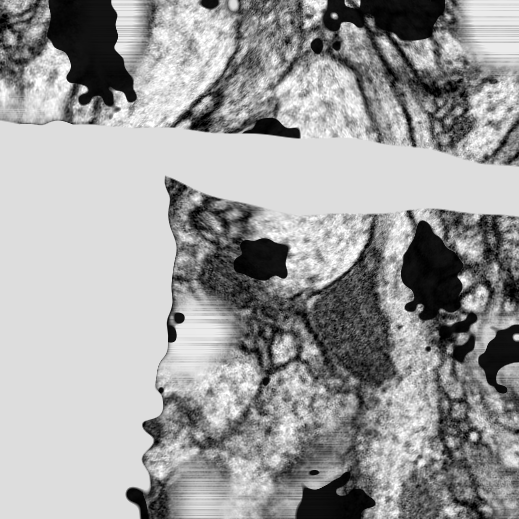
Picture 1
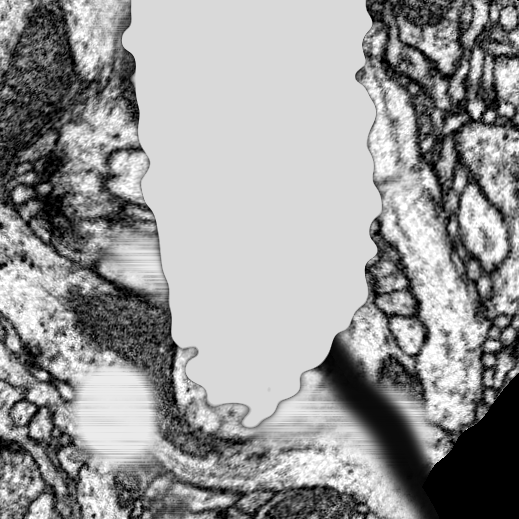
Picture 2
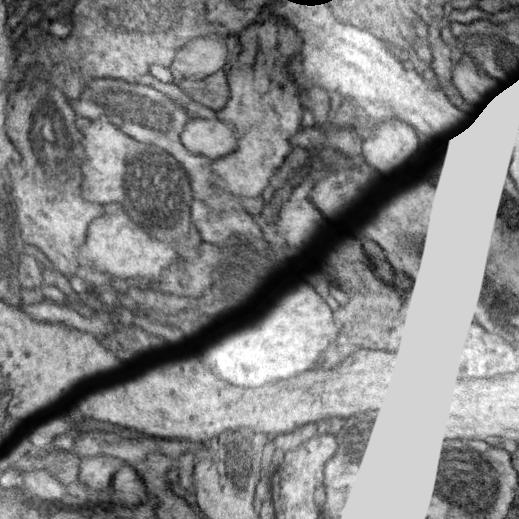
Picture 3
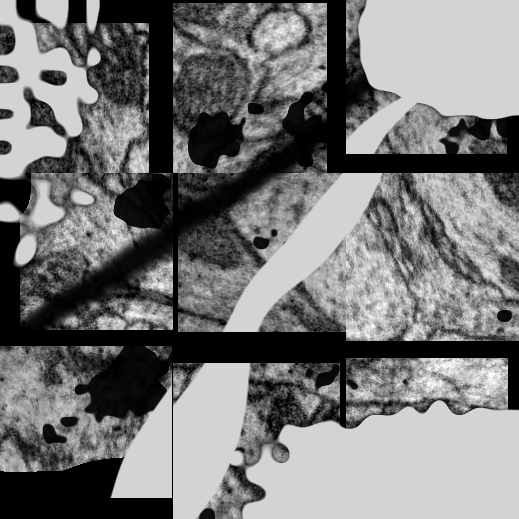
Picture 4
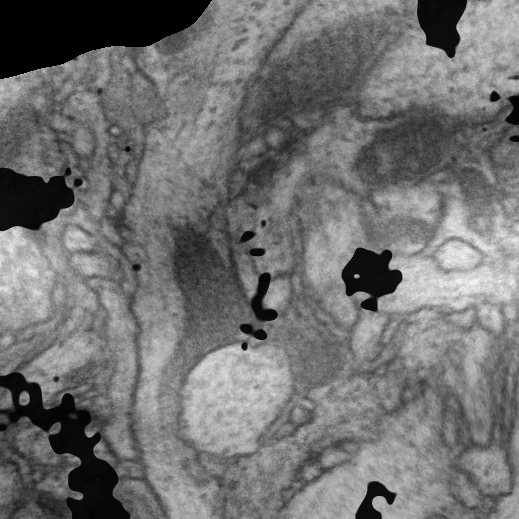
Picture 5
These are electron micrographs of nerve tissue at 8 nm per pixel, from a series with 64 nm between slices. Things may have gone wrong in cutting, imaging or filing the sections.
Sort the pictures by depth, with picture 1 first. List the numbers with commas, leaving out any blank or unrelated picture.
1, 5, 2, 4, 3

